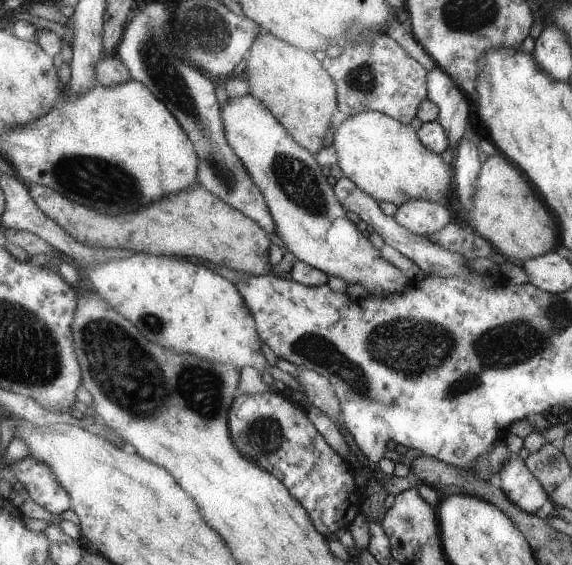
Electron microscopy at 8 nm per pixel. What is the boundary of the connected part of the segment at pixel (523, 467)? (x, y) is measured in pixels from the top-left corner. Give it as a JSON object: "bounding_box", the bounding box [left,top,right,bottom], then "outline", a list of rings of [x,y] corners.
{"bounding_box":[497,454,551,513],"outline":[[[513,454],[499,473],[497,481],[507,497],[523,511],[537,513],[545,503],[551,501],[544,485],[528,468],[526,461]]]}

